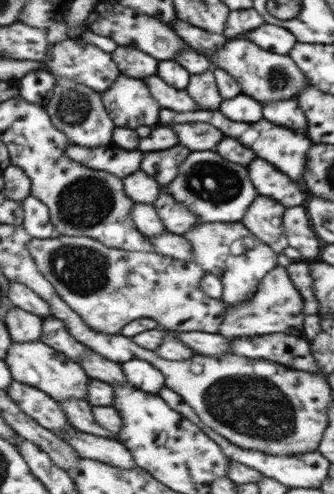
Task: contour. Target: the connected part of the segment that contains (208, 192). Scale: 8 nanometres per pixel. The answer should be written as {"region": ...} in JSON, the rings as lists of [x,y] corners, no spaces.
{"region":[[[213,151],[189,153],[177,177],[162,187],[162,193],[172,196],[179,204],[185,204],[199,222],[239,222],[259,195],[245,166],[227,161]]]}

